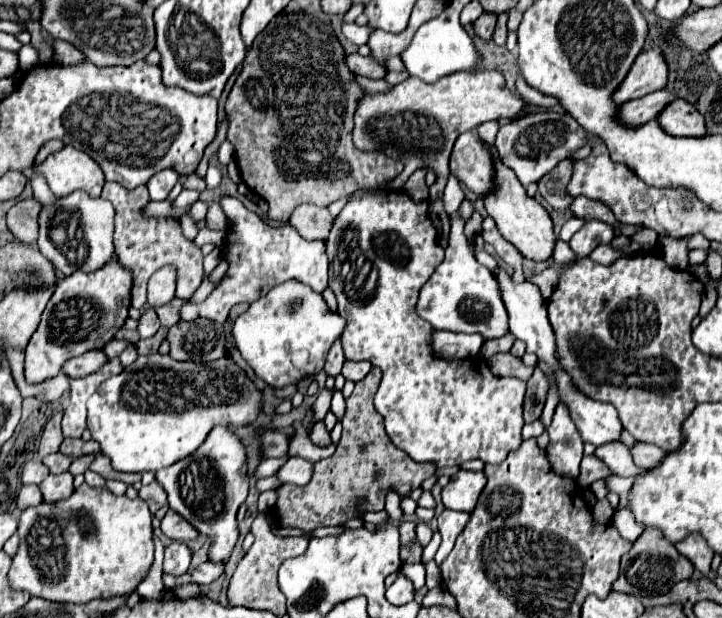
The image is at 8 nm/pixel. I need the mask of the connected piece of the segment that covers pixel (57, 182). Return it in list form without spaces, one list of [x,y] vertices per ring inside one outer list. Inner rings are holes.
[[[72,145],[48,155],[46,161],[36,163],[32,171],[46,179],[50,191],[56,197],[70,195],[78,189],[86,191],[90,197],[100,197],[104,185],[104,173],[98,163]]]

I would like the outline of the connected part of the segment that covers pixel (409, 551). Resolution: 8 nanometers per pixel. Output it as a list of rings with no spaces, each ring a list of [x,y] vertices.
[[[404,521],[400,523],[400,559],[404,565],[410,563],[418,563],[422,559],[422,547],[416,541],[416,533],[414,533],[416,523],[412,521]]]

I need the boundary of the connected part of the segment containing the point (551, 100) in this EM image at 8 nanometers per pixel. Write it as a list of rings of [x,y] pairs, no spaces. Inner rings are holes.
[[[519,74],[516,82],[516,88],[521,97],[528,103],[536,106],[551,108],[558,104],[558,100],[551,96],[546,96],[530,87]]]

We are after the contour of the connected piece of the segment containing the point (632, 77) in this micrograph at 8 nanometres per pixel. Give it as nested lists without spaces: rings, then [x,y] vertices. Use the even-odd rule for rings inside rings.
[[[660,49],[642,51],[632,63],[620,87],[616,87],[616,91],[612,93],[612,101],[616,105],[622,105],[626,101],[648,95],[656,89],[664,89],[666,81],[668,81],[668,67],[662,57],[662,51]]]

